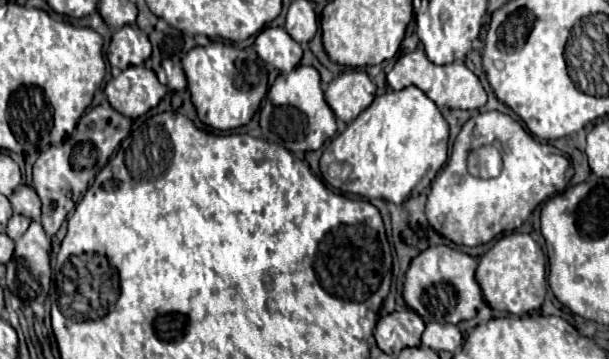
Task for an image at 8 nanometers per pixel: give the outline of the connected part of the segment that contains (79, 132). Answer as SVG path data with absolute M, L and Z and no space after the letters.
M93 108L81 116L75 132L61 146L51 146L49 150L41 152L41 156L33 164L33 186L43 202L41 224L47 236L55 236L59 226L65 222L67 214L75 210L77 202L87 192L89 184L107 164L109 156L115 152L119 142L129 136L129 132L131 132L131 118L119 112Z

